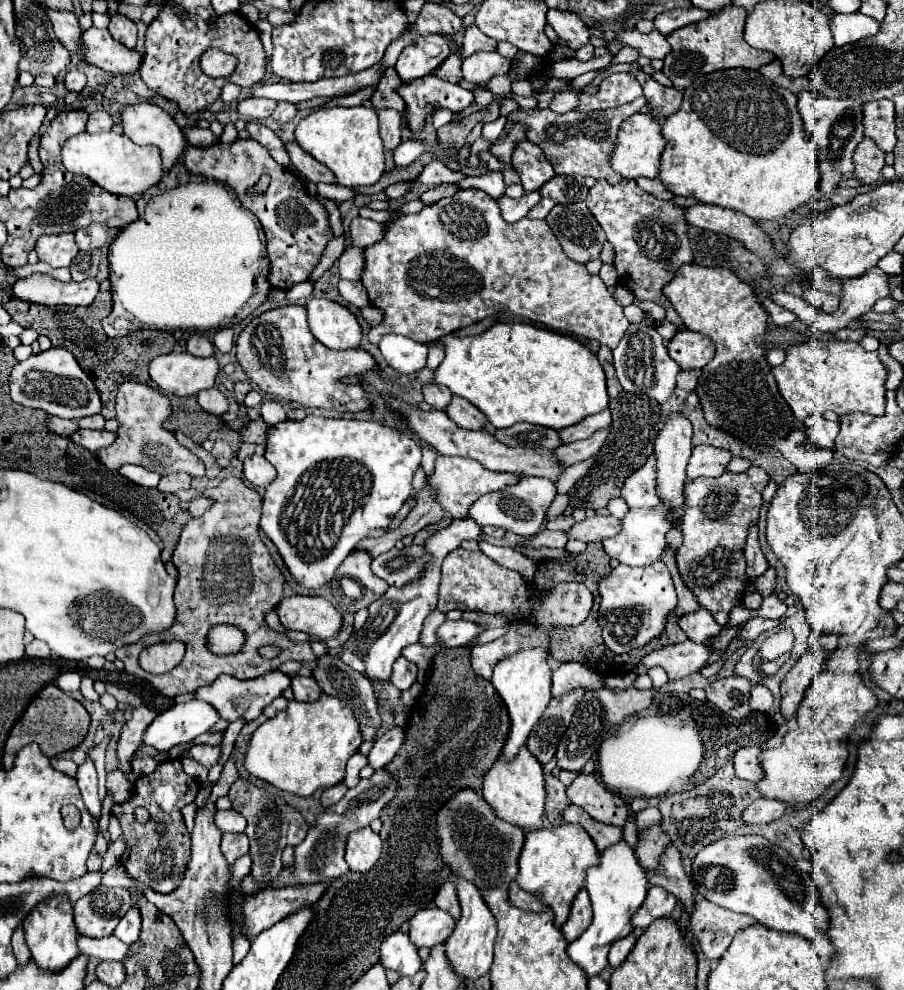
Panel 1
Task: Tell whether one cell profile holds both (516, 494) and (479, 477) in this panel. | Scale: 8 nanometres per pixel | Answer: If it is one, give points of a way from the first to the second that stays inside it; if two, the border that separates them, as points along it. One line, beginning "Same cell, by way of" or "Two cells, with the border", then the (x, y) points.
Two cells, with the border (466, 518), (473, 503), (478, 501), (483, 495), (502, 491), (518, 483), (526, 476)

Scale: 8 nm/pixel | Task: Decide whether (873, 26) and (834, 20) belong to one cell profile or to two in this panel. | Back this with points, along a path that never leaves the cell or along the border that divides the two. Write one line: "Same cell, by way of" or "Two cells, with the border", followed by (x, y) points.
Same cell, by way of (853, 26)

